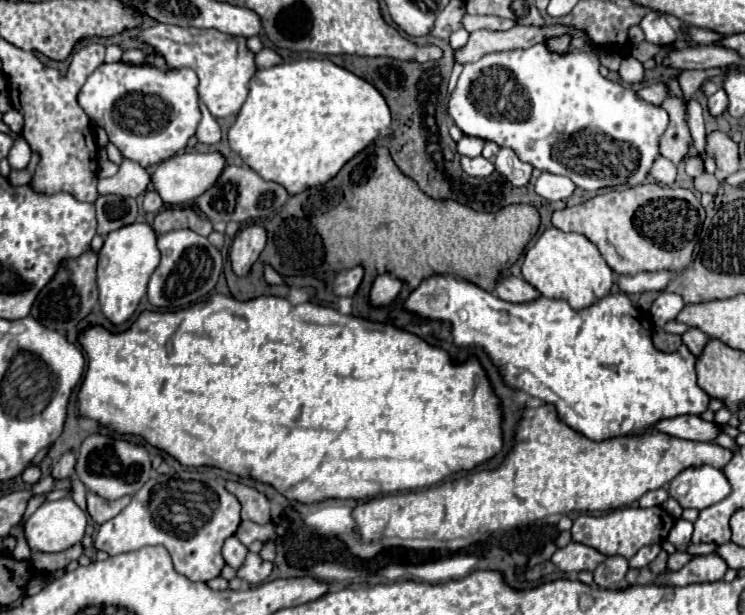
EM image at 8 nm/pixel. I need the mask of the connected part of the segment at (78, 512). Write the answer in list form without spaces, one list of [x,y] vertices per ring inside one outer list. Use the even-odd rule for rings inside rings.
[[[72,497],[46,501],[26,521],[26,539],[32,551],[58,553],[82,541],[86,523],[86,513]]]

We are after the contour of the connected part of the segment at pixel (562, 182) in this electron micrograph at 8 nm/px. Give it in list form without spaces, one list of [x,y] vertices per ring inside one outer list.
[[[542,173],[536,181],[536,193],[548,201],[560,201],[560,199],[568,199],[574,193],[576,185],[562,175],[554,175],[554,173]]]

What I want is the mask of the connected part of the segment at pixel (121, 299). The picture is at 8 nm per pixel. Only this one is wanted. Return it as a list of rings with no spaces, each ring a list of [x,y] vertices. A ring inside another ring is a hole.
[[[134,223],[132,227],[122,227],[106,237],[104,247],[98,255],[98,293],[100,309],[112,325],[126,323],[138,309],[140,299],[146,293],[148,279],[160,263],[160,251],[156,247],[154,229],[148,223]]]

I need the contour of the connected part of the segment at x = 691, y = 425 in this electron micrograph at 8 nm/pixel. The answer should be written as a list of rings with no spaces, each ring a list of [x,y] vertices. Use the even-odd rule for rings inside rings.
[[[680,415],[672,419],[660,419],[654,429],[688,441],[714,441],[714,437],[720,433],[720,429],[714,423],[702,421],[696,415]]]

